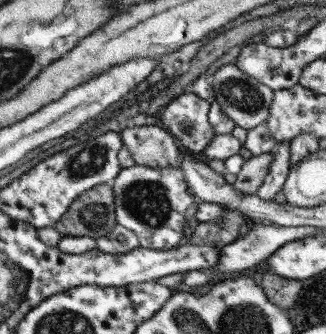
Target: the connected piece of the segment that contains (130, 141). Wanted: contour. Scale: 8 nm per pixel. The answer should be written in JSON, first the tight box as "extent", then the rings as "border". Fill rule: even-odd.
{"extent":[122,122,182,167],"border":[[[136,122],[123,130],[122,137],[136,164],[181,167],[182,149],[170,131]]]}

